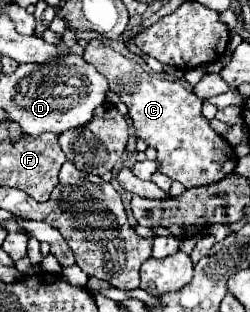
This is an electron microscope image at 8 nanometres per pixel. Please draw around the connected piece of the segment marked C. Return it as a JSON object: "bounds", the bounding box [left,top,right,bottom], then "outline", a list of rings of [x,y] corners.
{"bounds":[84,40,234,188],"outline":[[[100,40],[88,42],[84,48],[84,60],[108,78],[110,90],[116,92],[128,106],[136,138],[142,138],[148,146],[156,148],[156,160],[160,162],[158,172],[166,174],[170,180],[178,180],[186,188],[210,186],[212,182],[220,182],[234,172],[234,148],[228,144],[226,152],[226,140],[210,128],[200,110],[202,102],[192,90],[184,88],[176,80],[166,80],[162,76],[146,72],[136,60],[124,58],[110,46],[104,46]]]}

